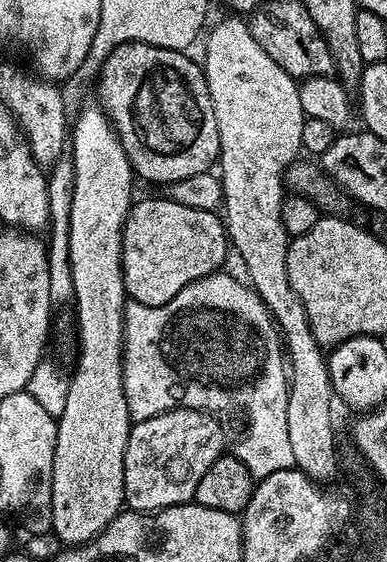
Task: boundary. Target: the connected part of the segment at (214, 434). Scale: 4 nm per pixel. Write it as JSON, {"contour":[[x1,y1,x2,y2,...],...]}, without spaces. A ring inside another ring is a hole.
{"contour":[[175,408,131,425,124,452,124,496,129,509,153,512,194,501,196,484,227,449,226,430,214,418,205,410]]}

